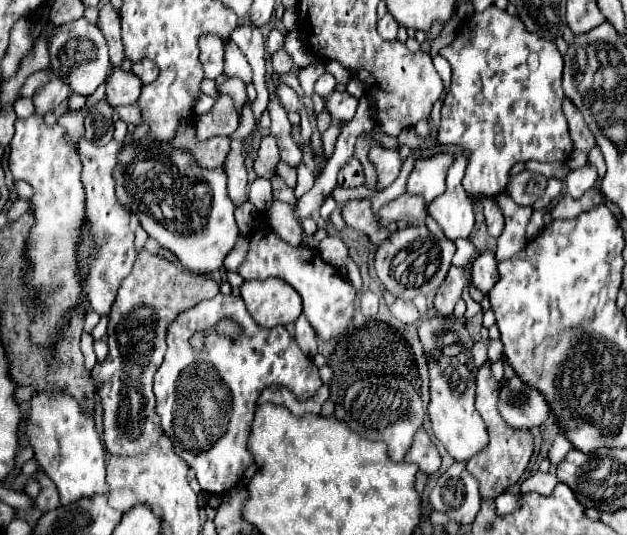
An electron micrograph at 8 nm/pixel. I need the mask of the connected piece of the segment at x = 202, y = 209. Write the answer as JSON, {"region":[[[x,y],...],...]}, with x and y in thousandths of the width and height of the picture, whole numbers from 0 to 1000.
{"region":[[[203,256],[183,312],[183,338],[190,379],[215,398],[238,443],[279,473],[292,499],[314,514],[356,503],[356,488],[381,443],[356,316],[321,316],[301,286],[241,256],[219,264]]]}

